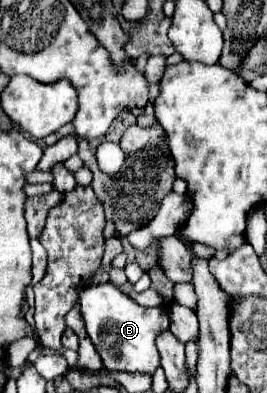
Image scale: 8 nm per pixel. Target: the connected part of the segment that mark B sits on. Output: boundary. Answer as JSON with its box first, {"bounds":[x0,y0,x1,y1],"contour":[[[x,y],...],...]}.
{"bounds":[76,282,170,374],"contour":[[[110,282],[82,290],[76,300],[76,308],[84,320],[92,344],[102,358],[102,364],[108,370],[154,374],[160,364],[154,338],[160,334],[160,330],[170,326],[168,314],[162,308],[142,308]]]}

